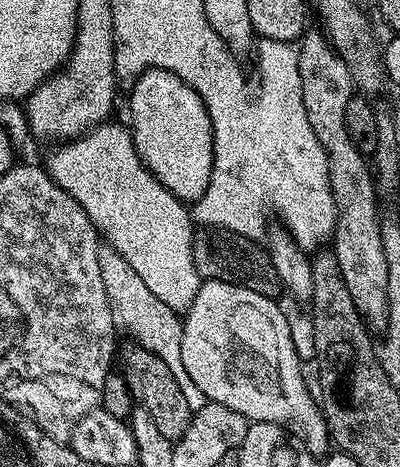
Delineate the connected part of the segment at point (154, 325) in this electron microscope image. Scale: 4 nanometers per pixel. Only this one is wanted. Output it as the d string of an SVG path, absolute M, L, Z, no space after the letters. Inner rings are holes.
M111 247L101 248L99 266L102 272L102 283L106 289L107 302L110 303L111 317L119 332L128 333L139 348L144 348L160 359L174 373L178 383L183 387L183 394L190 409L196 412L206 405L207 397L203 395L194 381L190 379L182 366L181 343L184 330L183 318L179 312L163 303L134 272L133 268Z

